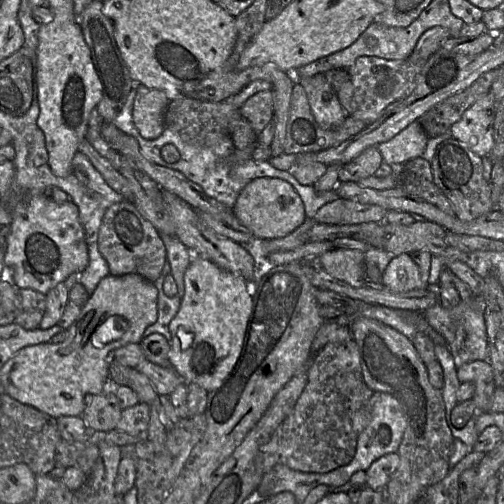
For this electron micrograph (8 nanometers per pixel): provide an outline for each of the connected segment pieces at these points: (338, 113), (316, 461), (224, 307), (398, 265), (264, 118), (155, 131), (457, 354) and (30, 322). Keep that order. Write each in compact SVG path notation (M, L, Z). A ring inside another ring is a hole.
M325 73L302 78L299 83L293 82L293 84L304 87L313 116L322 128L335 128L345 121L346 113L337 92L327 81Z
M355 340L328 343L311 359L307 384L291 413L259 448L264 474L277 464L301 472L327 473L351 462L359 435L352 428L351 417L354 411L369 403L373 393L363 379L361 355Z
M193 255L184 275L184 282L185 294L181 298L180 310L169 325L172 341L168 359L184 382L195 383L209 392L221 385L241 354L253 297L248 292L245 279L197 255Z
M401 254L394 257L382 274L381 284L394 293L409 292L418 289L427 289L421 280L418 265L410 254Z
M272 89L251 96L240 108L240 112L258 136L274 118Z
M137 86L133 103L133 122L140 135L148 140L158 138L165 129L164 114L170 100L165 92Z
M473 295L470 300L461 300L453 307L446 309L440 303L423 311L428 324L445 338L446 344L453 355L457 368L461 365L484 360L489 362L489 343L485 323L486 303L483 295Z
M31 288L18 289L18 313L15 323L26 330L40 327L46 309L46 294Z

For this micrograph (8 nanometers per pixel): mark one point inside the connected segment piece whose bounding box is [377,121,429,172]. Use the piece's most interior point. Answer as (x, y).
(410, 143)

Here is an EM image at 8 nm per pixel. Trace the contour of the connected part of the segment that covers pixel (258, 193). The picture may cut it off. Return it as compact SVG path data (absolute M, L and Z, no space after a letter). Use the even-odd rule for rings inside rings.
M267 177L248 183L238 195L232 212L254 237L261 239L284 238L307 218L303 201L294 187L281 179Z

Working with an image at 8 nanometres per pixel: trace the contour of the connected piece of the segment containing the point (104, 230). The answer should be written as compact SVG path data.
M129 200L115 203L106 210L99 230L98 248L109 265L110 274L139 274L151 282L160 277L167 260L160 233Z

